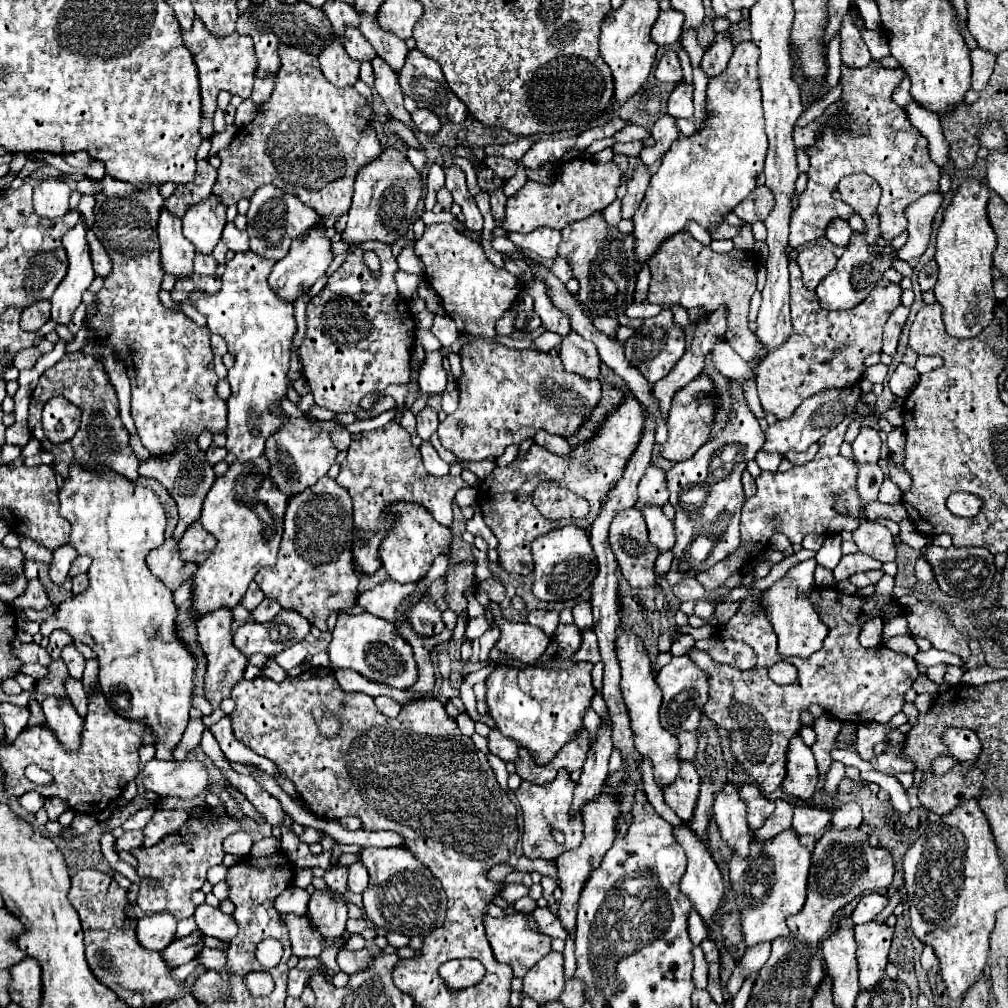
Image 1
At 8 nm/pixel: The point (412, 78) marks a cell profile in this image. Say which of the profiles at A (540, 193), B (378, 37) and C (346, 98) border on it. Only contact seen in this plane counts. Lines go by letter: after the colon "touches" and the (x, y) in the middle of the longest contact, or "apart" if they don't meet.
A: apart
B: touches (405, 61)
C: apart

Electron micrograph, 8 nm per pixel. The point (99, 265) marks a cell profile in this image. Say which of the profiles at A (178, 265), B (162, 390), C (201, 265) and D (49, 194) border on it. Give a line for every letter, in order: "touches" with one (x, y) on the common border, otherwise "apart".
A: apart
B: touches (104, 249)
C: apart
D: apart

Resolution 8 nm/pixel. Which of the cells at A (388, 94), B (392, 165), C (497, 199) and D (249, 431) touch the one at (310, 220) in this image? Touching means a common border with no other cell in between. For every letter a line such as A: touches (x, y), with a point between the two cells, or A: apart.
A: apart
B: apart
C: apart
D: touches (260, 256)

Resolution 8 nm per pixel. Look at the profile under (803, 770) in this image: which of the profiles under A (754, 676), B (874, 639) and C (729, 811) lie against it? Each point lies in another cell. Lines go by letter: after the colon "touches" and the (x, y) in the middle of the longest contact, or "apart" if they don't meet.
A: touches (786, 758)
B: apart
C: apart

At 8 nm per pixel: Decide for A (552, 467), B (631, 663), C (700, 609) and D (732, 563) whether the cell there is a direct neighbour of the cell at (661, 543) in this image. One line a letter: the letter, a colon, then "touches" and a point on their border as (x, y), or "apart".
A: apart
B: apart
C: apart
D: apart

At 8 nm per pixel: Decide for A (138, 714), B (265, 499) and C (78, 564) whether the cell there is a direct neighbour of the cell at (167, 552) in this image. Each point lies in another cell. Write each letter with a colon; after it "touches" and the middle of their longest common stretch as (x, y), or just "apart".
A: touches (150, 570)
B: touches (193, 571)
C: apart

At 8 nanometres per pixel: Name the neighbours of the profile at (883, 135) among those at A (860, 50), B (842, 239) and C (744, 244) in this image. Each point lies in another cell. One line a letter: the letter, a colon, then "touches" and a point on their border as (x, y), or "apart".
A: touches (855, 67)
B: touches (832, 220)
C: apart

